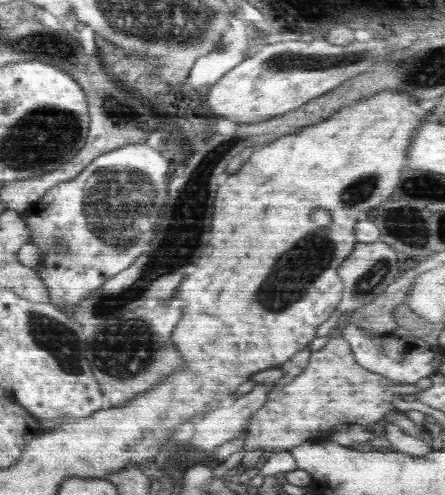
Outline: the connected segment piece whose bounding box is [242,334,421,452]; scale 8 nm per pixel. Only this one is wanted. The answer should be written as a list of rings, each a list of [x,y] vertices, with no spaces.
[[[339,334],[332,336],[322,349],[312,352],[302,371],[287,386],[274,386],[268,392],[266,402],[249,420],[242,450],[289,451],[308,440],[327,439],[330,429],[339,424],[376,424],[384,420],[386,414],[399,412],[392,405],[394,400],[421,390],[416,384],[392,382],[362,368],[356,363],[350,344]]]

